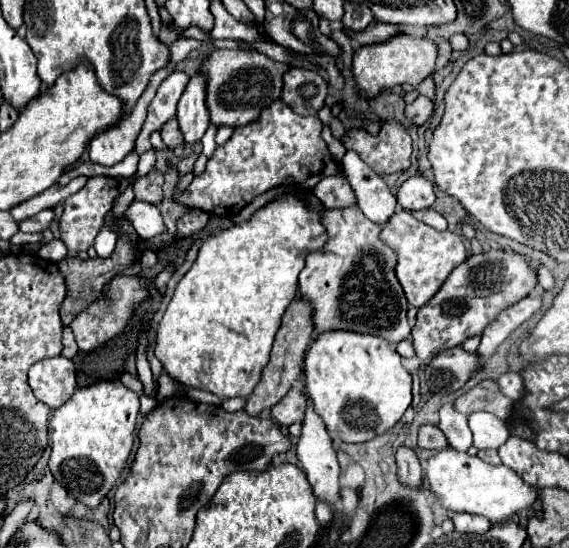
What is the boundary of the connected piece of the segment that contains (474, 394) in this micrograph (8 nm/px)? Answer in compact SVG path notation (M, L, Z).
M481 381L465 395L461 395L453 407L463 415L471 415L475 411L487 411L497 415L499 419L507 419L511 413L513 401L499 391L495 381Z

